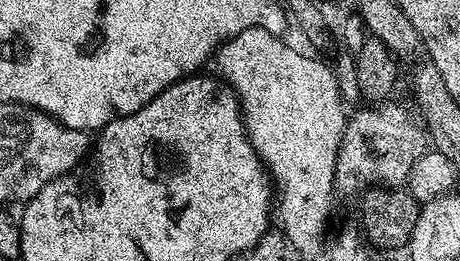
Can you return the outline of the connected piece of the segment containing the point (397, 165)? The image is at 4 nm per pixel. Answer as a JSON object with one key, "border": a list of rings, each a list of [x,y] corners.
{"border":[[[394,99],[385,103],[370,103],[355,108],[353,112],[349,114],[336,155],[335,194],[339,198],[357,198],[371,187],[405,186],[410,180],[416,159],[428,152],[428,134],[425,128],[416,117],[414,122],[413,115],[397,105]]]}

